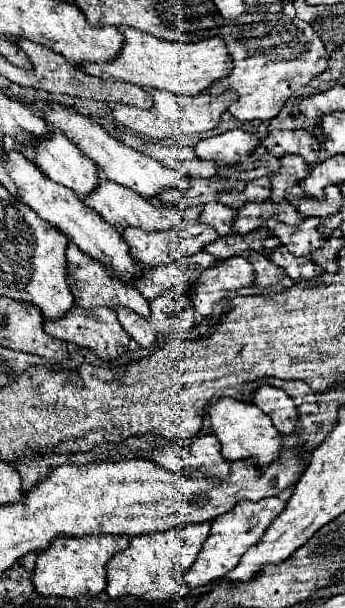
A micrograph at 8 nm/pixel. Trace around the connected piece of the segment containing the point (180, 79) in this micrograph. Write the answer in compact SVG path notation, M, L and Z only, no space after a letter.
M121 26L121 32L125 34L125 42L119 54L109 62L79 64L85 70L85 74L99 76L103 80L125 80L143 90L157 88L157 90L169 90L173 94L195 96L203 92L211 82L227 76L233 70L231 56L225 48L225 42L219 36L211 36L201 42L181 44L181 42L159 40L147 32L139 32L127 26Z

